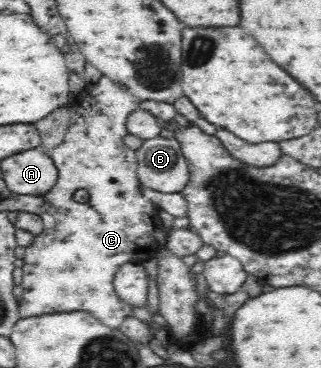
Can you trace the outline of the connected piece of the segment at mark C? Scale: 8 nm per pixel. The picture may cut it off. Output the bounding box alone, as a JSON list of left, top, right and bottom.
[18,75,164,329]

